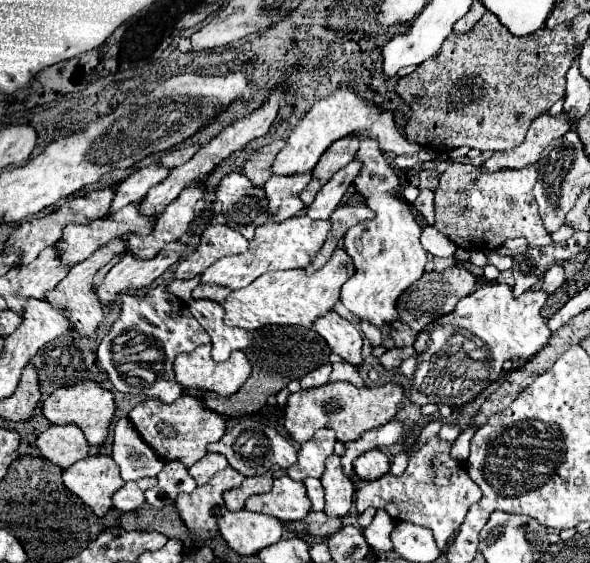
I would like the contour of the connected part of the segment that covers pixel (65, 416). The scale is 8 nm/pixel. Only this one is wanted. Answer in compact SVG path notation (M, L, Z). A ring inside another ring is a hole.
M92 380L86 382L78 382L78 386L70 386L70 388L58 388L46 402L42 408L44 416L52 422L52 424L76 424L82 428L86 440L92 446L102 446L106 436L108 436L108 426L114 418L116 412L116 404L114 404L114 396L112 392L100 388L98 384L94 384Z

